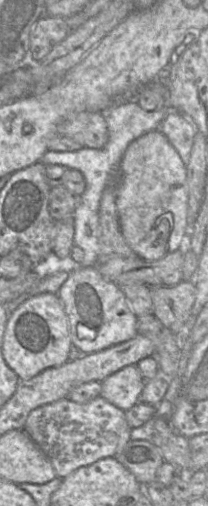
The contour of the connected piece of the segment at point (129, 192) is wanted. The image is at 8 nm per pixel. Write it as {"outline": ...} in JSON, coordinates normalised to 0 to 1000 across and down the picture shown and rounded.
{"outline":[[[764,255],[673,269],[615,287],[577,322],[553,399],[582,460],[663,508],[745,516],[894,486],[894,326]]]}

